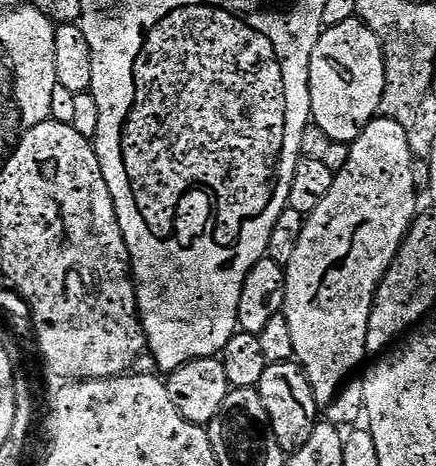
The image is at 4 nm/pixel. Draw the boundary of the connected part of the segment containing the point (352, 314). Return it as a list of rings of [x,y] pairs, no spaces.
[[[375,118],[370,121],[370,125],[365,128],[353,144],[349,145],[346,161],[342,164],[342,169],[337,169],[332,191],[316,210],[306,217],[306,225],[300,234],[300,242],[296,246],[296,254],[292,254],[292,262],[286,270],[286,297],[282,312],[288,318],[288,326],[292,330],[292,346],[294,347],[294,360],[302,365],[302,371],[306,373],[308,382],[312,386],[312,394],[316,398],[316,406],[319,413],[324,417],[325,423],[345,426],[353,422],[357,416],[361,417],[364,412],[362,402],[362,363],[366,360],[366,339],[370,336],[370,311],[374,308],[374,295],[378,292],[378,287],[383,287],[386,273],[395,267],[398,259],[398,251],[402,249],[402,244],[410,235],[410,227],[414,225],[416,217],[419,215],[418,208],[418,180],[414,177],[414,152],[410,149],[411,133],[400,122],[392,122]]]

